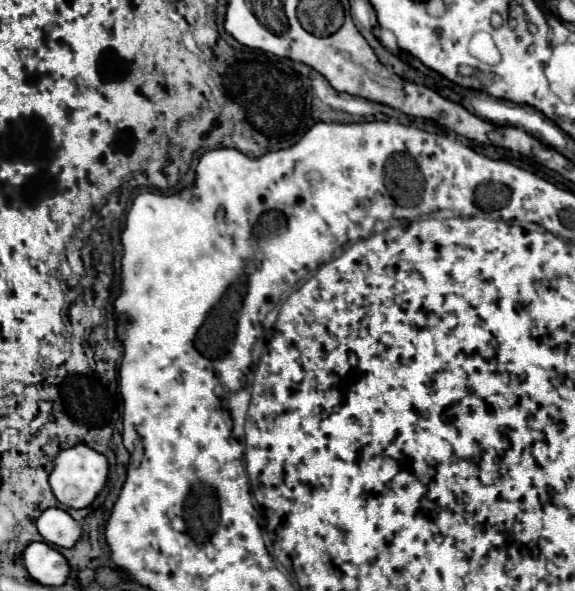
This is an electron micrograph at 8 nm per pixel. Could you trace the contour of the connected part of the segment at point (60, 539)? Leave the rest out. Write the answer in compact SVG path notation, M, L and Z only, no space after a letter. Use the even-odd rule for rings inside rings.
M46 509L36 519L36 529L46 543L58 547L74 547L80 539L80 525L62 509Z

